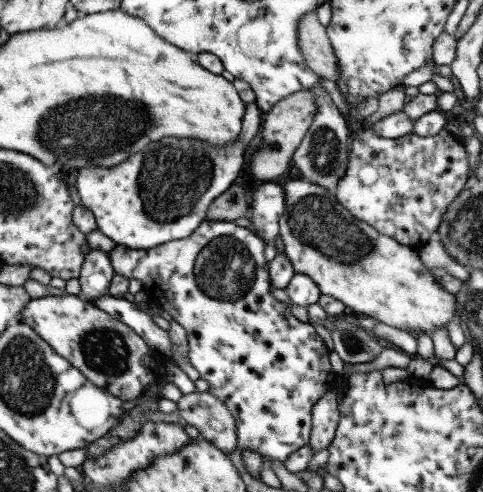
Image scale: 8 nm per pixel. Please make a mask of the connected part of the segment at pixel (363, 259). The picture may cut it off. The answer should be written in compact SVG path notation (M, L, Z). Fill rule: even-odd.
M306 179L302 180L290 180L286 182L282 187L284 190L285 208L283 217L279 221L279 246L280 249L288 256L293 266L293 270L296 274L306 274L309 278L312 278L316 282L318 289L324 295L340 299L344 305L351 308L354 312L360 312L367 316L372 316L380 323L386 323L390 326L396 327L400 330L409 332L430 333L436 329L436 327L446 327L448 322L452 320L456 311L457 300L455 294L446 291L438 282L434 280L432 274L428 272L429 269L422 264L418 247L404 246L400 244L395 238L380 234L375 228L372 228L368 223L357 220L352 214L338 203L335 198L334 192L328 191L326 188L314 185L311 181Z

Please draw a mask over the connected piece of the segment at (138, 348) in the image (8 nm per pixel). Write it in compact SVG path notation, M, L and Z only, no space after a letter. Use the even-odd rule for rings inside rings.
M46 295L30 299L17 320L32 326L56 354L66 358L90 382L124 402L135 400L144 387L156 382L156 376L152 376L152 350L142 336L82 296Z

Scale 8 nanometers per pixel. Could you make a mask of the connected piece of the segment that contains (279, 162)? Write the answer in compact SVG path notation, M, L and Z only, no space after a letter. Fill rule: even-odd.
M310 89L296 92L278 101L269 111L263 113L262 138L264 145L258 146L254 152L253 160L248 165L250 173L260 182L270 182L282 175L293 161L293 155L302 140L308 133L308 129L316 114L316 101L314 93Z

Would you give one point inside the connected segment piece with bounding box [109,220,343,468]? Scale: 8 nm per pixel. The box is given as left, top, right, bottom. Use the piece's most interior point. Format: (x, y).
(269, 368)

